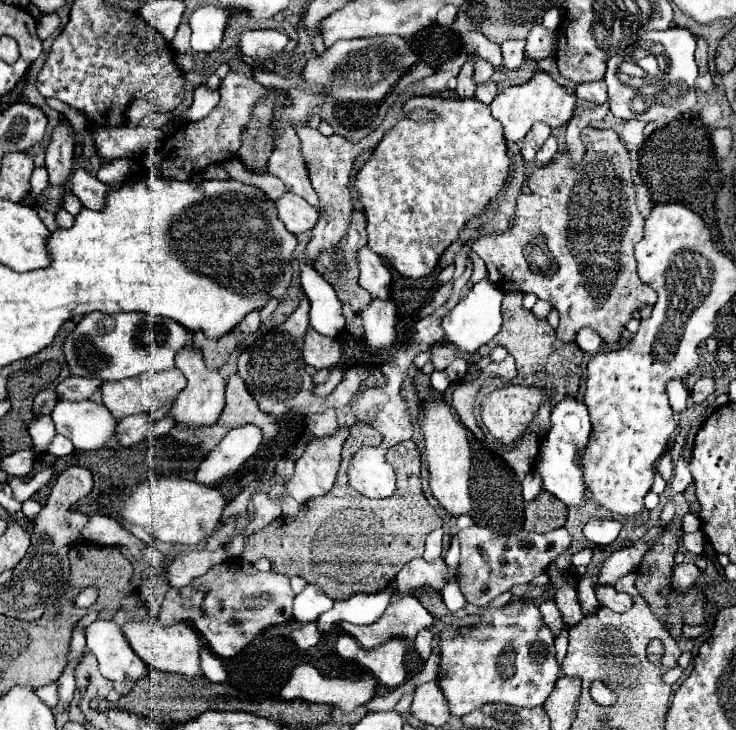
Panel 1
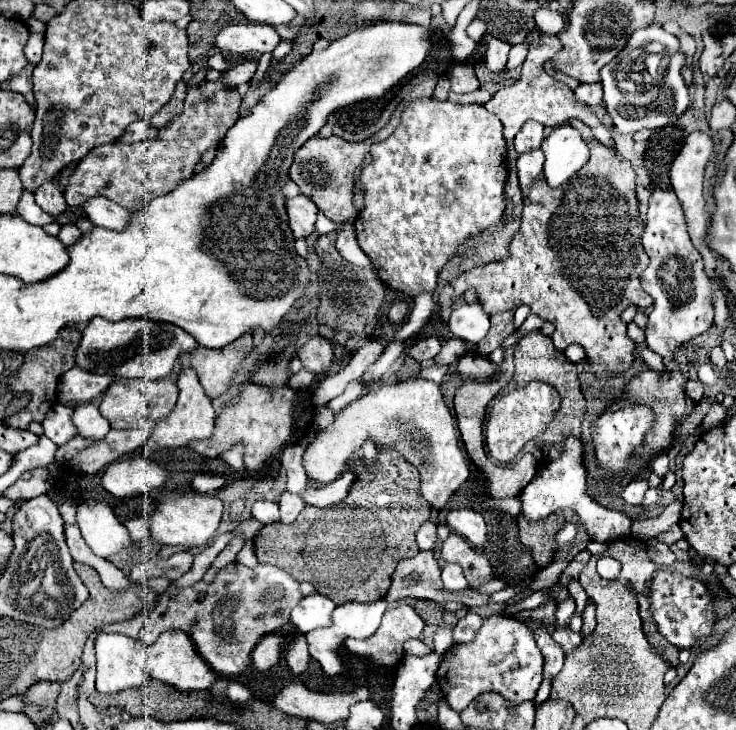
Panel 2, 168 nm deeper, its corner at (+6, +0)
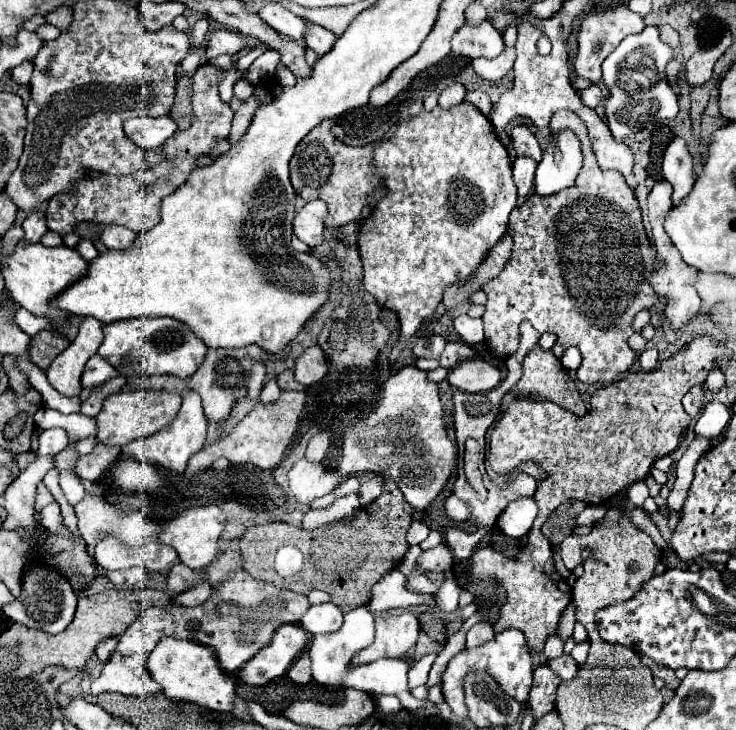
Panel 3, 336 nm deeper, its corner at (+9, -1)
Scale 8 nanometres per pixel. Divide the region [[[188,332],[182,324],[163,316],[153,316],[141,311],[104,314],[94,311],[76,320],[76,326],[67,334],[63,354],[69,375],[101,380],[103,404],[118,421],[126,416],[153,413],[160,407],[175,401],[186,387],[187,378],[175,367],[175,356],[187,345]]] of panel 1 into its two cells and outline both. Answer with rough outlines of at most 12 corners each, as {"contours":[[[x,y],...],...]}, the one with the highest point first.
{"contours":[[[141,311],[76,320],[69,375],[116,382],[175,368],[182,324]],[[175,367],[99,389],[120,421],[175,401],[187,378]]]}

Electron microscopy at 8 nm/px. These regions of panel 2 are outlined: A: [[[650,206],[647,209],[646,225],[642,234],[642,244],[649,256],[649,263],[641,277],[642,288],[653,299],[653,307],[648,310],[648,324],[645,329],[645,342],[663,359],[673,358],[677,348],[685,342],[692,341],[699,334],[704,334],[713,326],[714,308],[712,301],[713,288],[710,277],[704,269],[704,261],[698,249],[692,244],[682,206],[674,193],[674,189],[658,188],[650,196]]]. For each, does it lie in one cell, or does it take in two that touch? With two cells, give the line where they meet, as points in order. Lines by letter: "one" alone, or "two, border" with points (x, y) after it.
A: one

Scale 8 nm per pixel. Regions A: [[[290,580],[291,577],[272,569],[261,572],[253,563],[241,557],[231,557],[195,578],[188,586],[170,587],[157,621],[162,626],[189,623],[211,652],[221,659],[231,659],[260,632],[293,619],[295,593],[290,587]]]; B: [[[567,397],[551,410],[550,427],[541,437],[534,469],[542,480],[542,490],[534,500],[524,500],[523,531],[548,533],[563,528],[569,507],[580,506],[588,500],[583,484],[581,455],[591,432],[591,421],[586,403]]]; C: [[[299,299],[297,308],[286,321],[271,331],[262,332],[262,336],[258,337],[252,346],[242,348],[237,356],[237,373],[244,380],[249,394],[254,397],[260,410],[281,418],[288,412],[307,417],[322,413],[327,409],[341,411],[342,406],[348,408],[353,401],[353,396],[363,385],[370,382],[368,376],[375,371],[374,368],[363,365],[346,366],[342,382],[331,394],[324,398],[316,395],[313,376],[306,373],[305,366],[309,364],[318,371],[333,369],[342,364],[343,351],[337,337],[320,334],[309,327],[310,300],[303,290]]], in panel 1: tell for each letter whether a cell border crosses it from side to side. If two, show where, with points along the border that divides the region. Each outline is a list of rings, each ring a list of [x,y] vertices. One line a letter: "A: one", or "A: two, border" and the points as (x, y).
A: one
B: two, border (542, 489), (549, 491), (569, 506)
C: two, border (308, 326), (302, 337), (301, 352), (306, 364)

